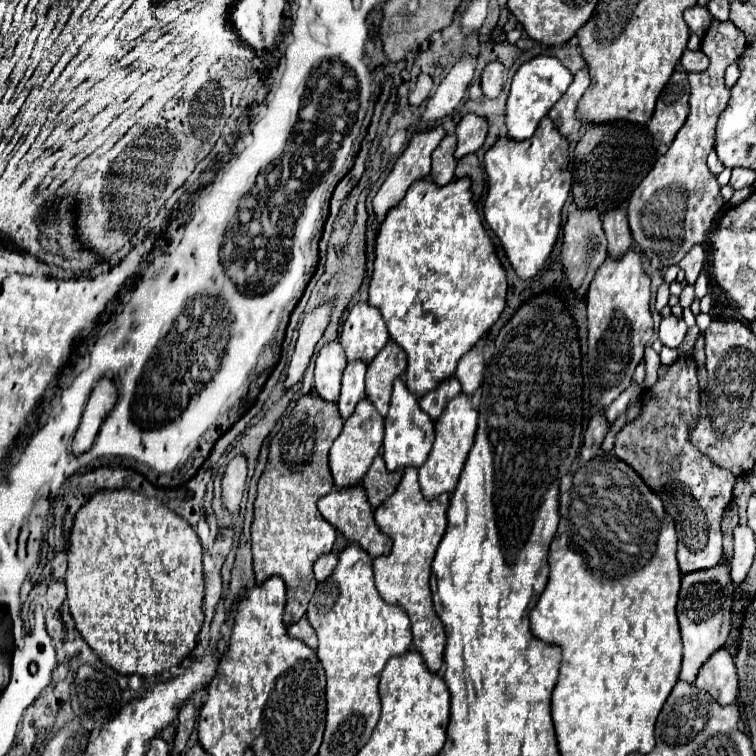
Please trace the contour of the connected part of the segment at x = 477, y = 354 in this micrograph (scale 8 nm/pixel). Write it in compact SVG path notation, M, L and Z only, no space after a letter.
M480 340L468 354L464 354L458 362L456 368L456 378L462 384L462 392L466 394L474 394L474 390L480 386L482 382L482 372L484 372L484 356L482 356L482 346L484 342Z

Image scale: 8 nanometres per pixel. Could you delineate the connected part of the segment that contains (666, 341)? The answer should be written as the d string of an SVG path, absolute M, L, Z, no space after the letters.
M668 316L668 318L662 318L658 336L660 336L664 346L678 348L682 344L682 340L686 338L686 332L688 332L688 326L686 326L686 322L682 318Z

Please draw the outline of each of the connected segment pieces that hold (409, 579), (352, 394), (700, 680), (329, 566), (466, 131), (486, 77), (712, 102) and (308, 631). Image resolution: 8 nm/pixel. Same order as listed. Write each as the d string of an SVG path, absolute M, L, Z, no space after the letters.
M408 466L404 470L404 476L396 492L388 496L374 512L374 518L380 530L384 530L394 540L390 554L374 558L374 578L376 578L378 592L384 600L388 600L390 604L402 606L408 612L412 622L414 648L422 654L422 658L426 660L426 666L432 672L438 672L442 666L442 656L446 648L446 630L440 616L434 610L428 580L430 580L430 564L432 564L434 552L446 530L448 498L450 498L448 494L442 494L434 500L428 500L426 496L422 496L422 490L418 484L418 468Z
M362 360L358 362L348 362L344 376L342 376L342 392L338 398L338 408L340 408L340 416L346 420L352 416L356 404L360 402L360 398L366 396L364 392L364 376L366 376L366 368L368 364L364 364Z
M720 648L712 654L702 666L694 682L696 688L702 688L714 696L720 704L734 704L738 698L738 674L732 662L732 656L726 648Z
M328 552L328 554L320 556L316 560L316 564L314 564L314 576L316 576L316 580L318 582L326 580L332 574L332 570L336 568L336 564L338 564L338 554L336 552Z
M466 114L456 126L456 138L458 138L456 158L464 158L466 154L478 152L486 140L486 132L488 132L486 118L476 114Z
M488 62L482 72L482 90L484 96L496 98L504 84L504 66L500 62Z
M712 18L700 48L710 58L710 66L706 72L688 74L692 86L690 114L670 144L668 152L656 160L648 176L638 184L630 198L628 220L634 242L644 250L656 268L664 270L672 264L678 264L682 256L696 244L706 246L724 208L720 184L708 170L706 158L714 150L716 120L726 108L730 96L730 90L724 86L724 72L740 56L744 44L744 32L738 30L730 20L720 22Z
M304 616L304 618L300 618L298 622L294 622L294 624L288 628L288 632L290 632L292 636L298 636L300 640L304 640L310 648L316 648L316 646L318 646L316 630L312 628L312 624L308 622L308 618L306 618L306 616Z

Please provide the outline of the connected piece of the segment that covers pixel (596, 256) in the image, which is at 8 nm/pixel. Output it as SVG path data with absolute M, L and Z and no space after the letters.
M584 208L584 210L576 210L568 216L568 222L564 226L564 244L562 244L562 262L564 262L564 272L572 284L572 288L584 296L596 270L600 268L600 264L606 260L608 256L608 242L606 242L606 234L602 228L602 216L596 208Z

